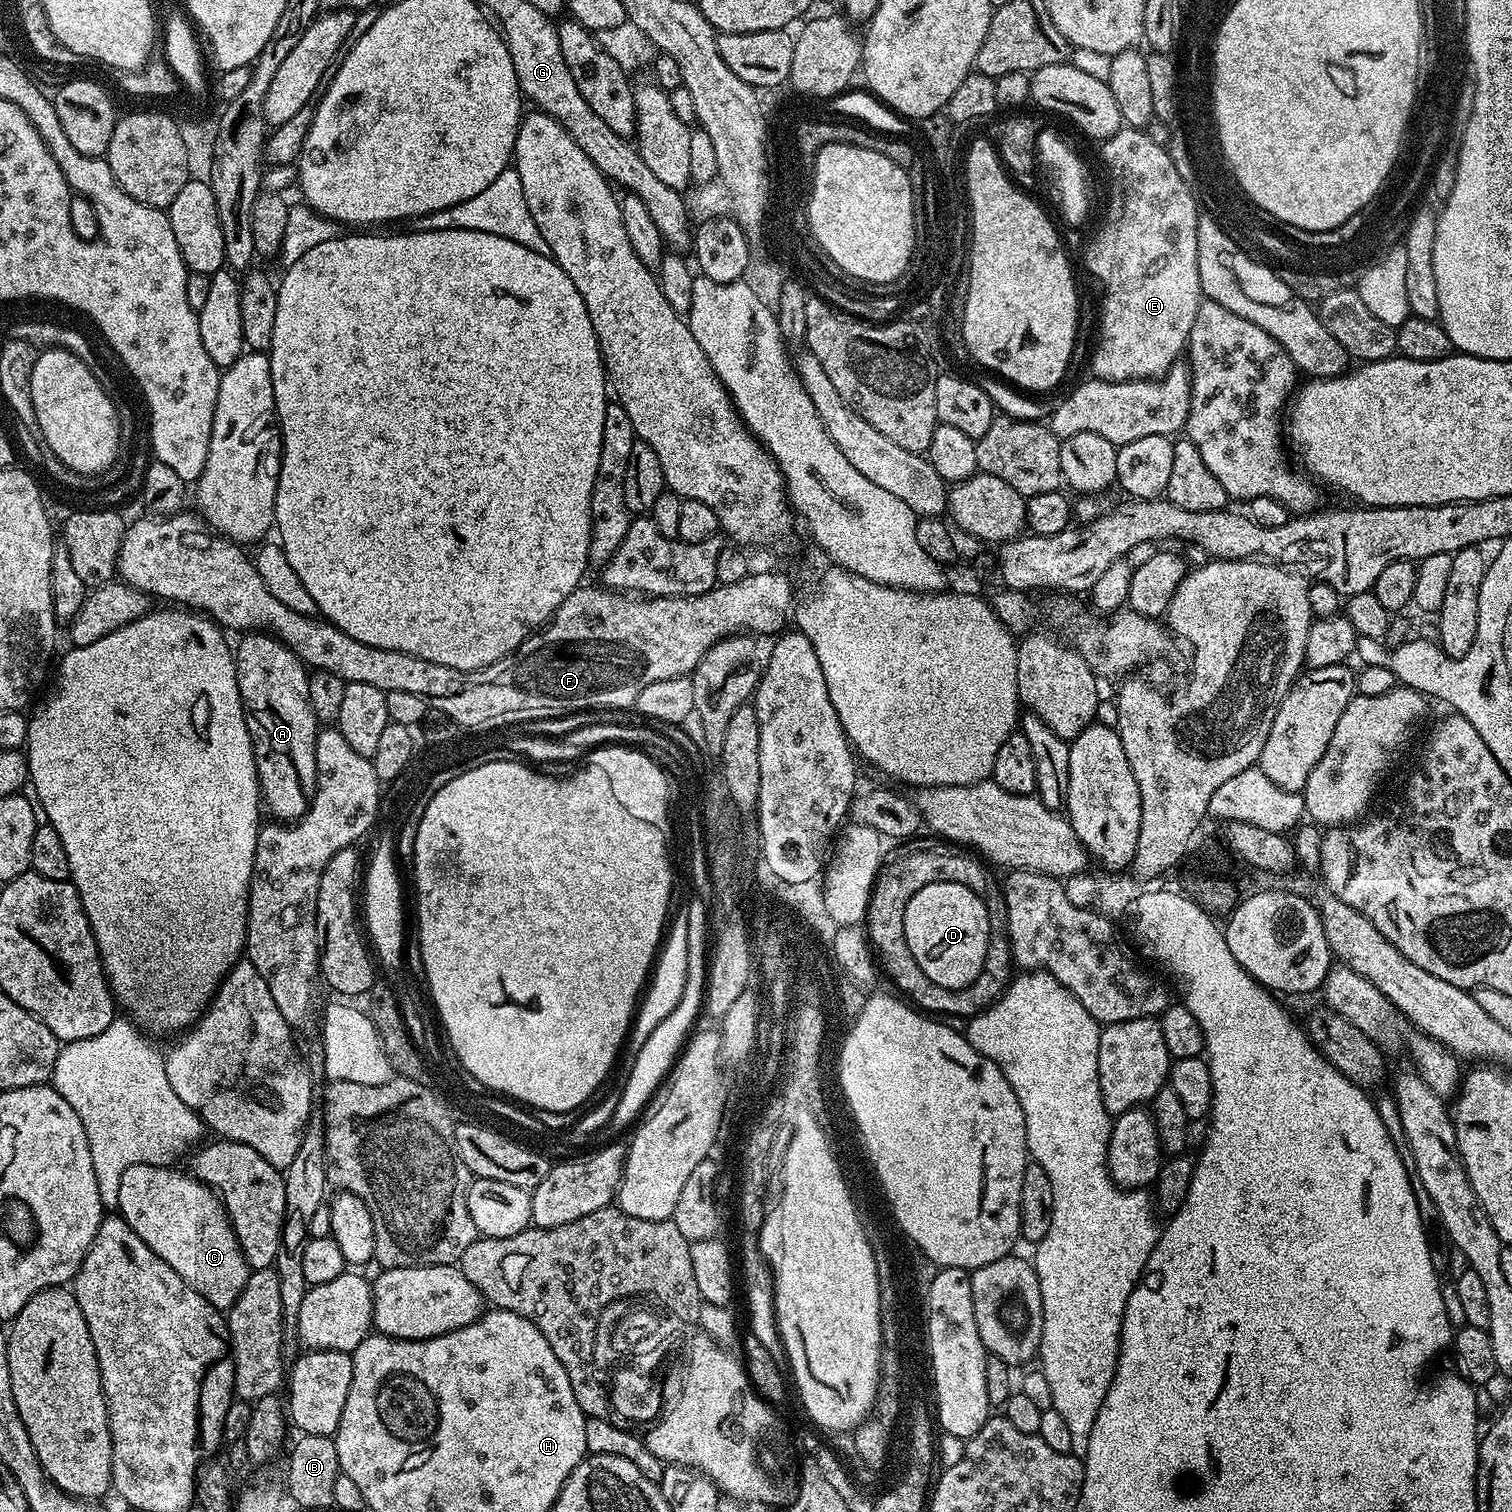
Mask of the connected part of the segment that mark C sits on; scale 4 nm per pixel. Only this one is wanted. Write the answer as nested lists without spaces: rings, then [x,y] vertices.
[[[135,1164],[130,1166],[122,1174],[122,1186],[118,1186],[118,1212],[124,1220],[170,1266],[189,1284],[206,1302],[221,1310],[232,1307],[233,1302],[242,1294],[246,1286],[250,1269],[246,1258],[240,1249],[240,1243],[236,1240],[236,1235],[232,1229],[232,1224],[228,1220],[228,1213],[224,1211],[224,1205],[220,1203],[220,1197],[212,1191],[208,1185],[197,1180],[195,1176],[187,1171],[175,1172],[175,1167],[159,1168],[149,1164]]]

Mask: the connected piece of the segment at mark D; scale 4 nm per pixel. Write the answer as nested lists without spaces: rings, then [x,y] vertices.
[[[934,882],[919,890],[906,908],[905,936],[915,961],[922,968],[930,982],[948,988],[962,988],[970,986],[979,976],[983,963],[986,961],[989,937],[994,929],[988,918],[988,911],[979,892],[972,892],[964,885],[954,882]]]

